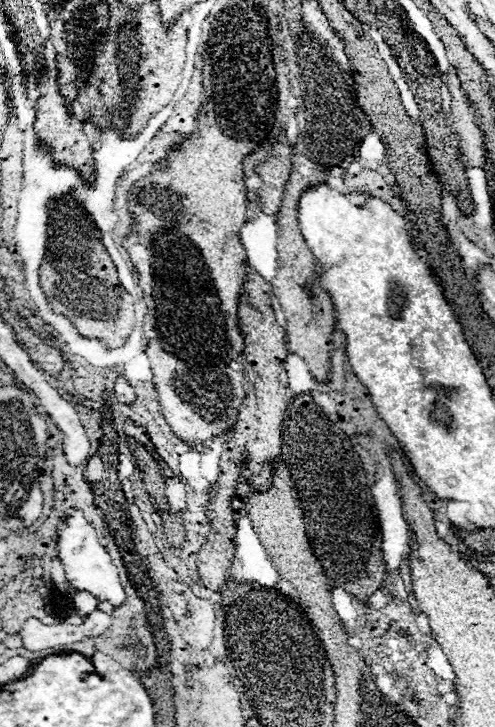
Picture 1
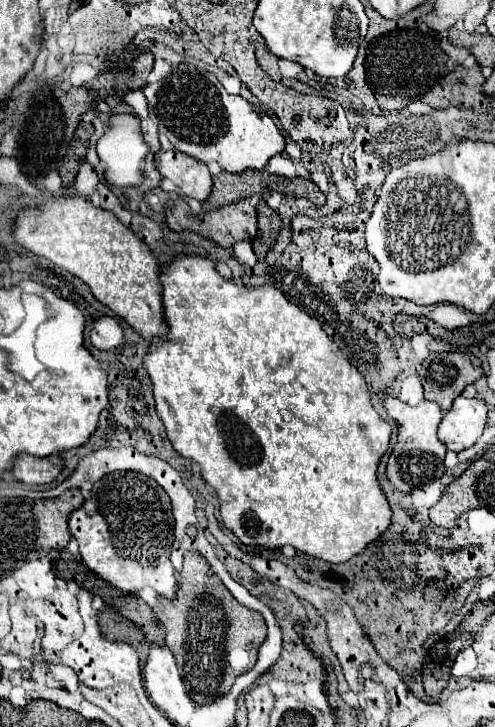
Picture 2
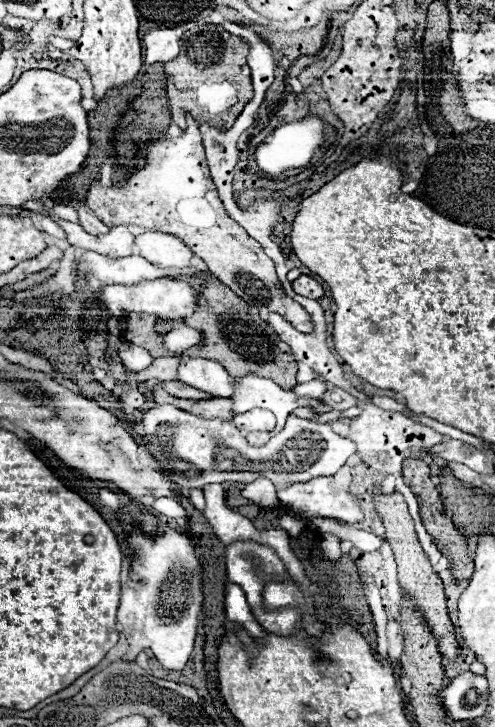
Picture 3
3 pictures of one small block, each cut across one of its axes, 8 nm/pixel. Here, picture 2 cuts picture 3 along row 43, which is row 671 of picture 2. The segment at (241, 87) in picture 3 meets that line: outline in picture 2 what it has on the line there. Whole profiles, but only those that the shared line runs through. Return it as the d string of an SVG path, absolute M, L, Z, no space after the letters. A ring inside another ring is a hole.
M194 550L184 554L176 596L172 600L158 596L154 614L164 624L166 644L178 662L188 690L196 690L190 686L206 686L210 694L228 692L234 678L254 666L258 648L266 640L266 622L262 614L242 606L212 572L208 560Z

